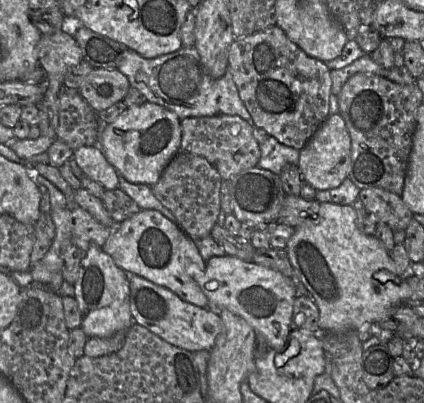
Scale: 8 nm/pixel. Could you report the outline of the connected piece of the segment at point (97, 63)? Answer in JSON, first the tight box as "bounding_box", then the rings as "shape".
{"bounding_box":[73,25,129,69],"shape":[[[83,25],[76,29],[73,37],[83,53],[83,60],[94,69],[117,69],[123,60],[124,51],[129,49]]]}

